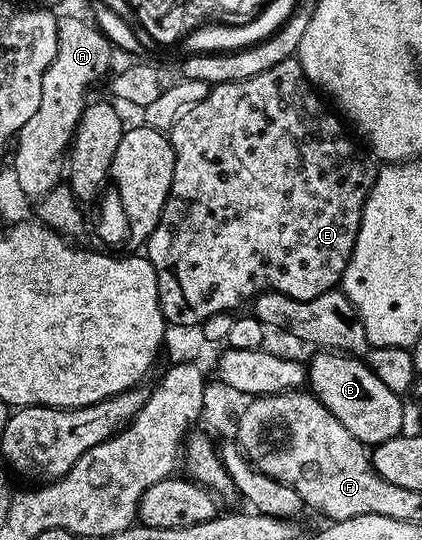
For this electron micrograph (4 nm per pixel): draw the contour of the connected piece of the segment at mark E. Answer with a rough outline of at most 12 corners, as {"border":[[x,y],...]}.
{"border":[[294,58],[168,138],[169,324],[336,289],[374,161]]}

